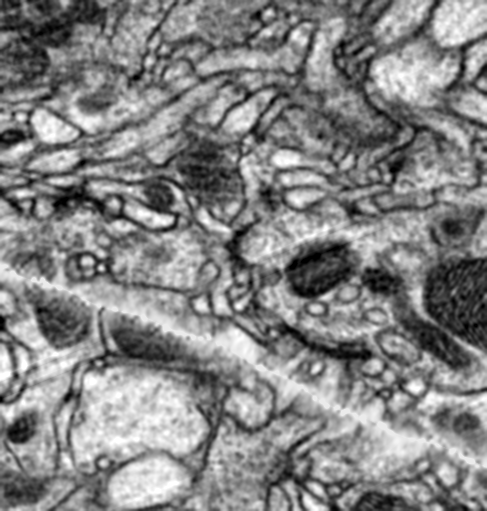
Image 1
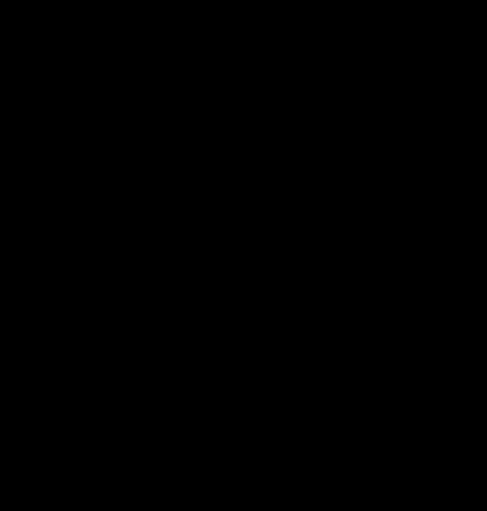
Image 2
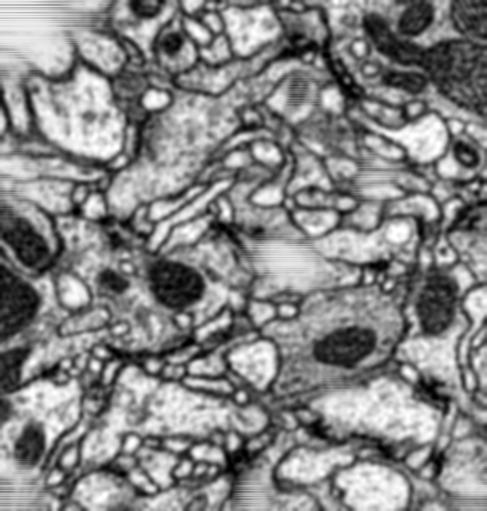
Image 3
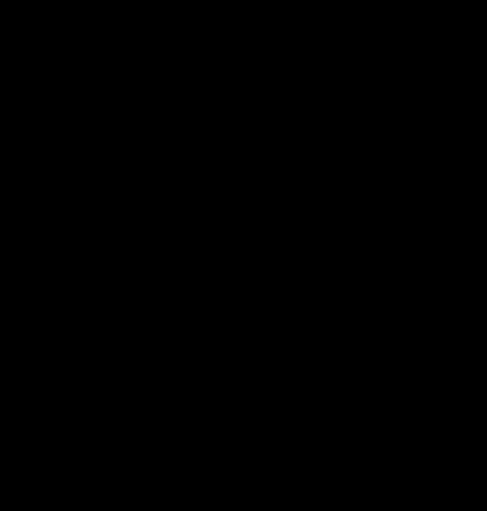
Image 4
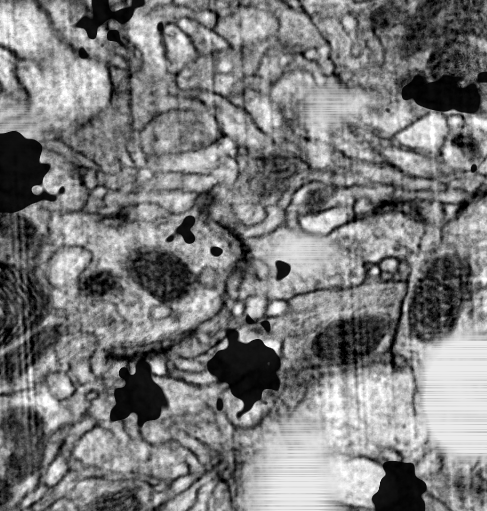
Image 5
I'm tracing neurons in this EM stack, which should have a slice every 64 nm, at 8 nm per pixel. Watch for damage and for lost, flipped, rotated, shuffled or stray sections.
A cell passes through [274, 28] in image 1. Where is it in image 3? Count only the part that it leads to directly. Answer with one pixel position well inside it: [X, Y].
[218, 53]

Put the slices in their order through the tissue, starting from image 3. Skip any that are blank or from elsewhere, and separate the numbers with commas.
3, 5, 1

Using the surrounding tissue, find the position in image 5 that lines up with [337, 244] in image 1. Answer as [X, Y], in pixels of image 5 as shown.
[139, 247]

